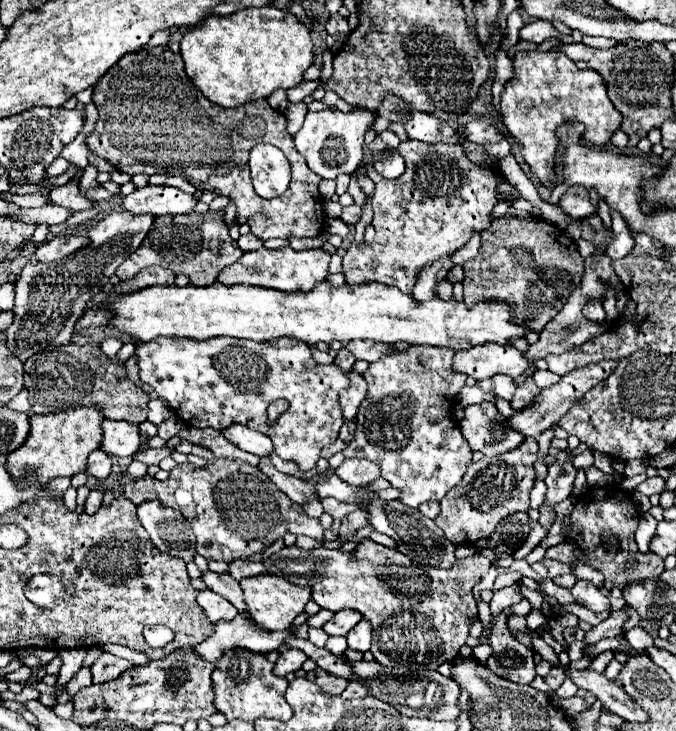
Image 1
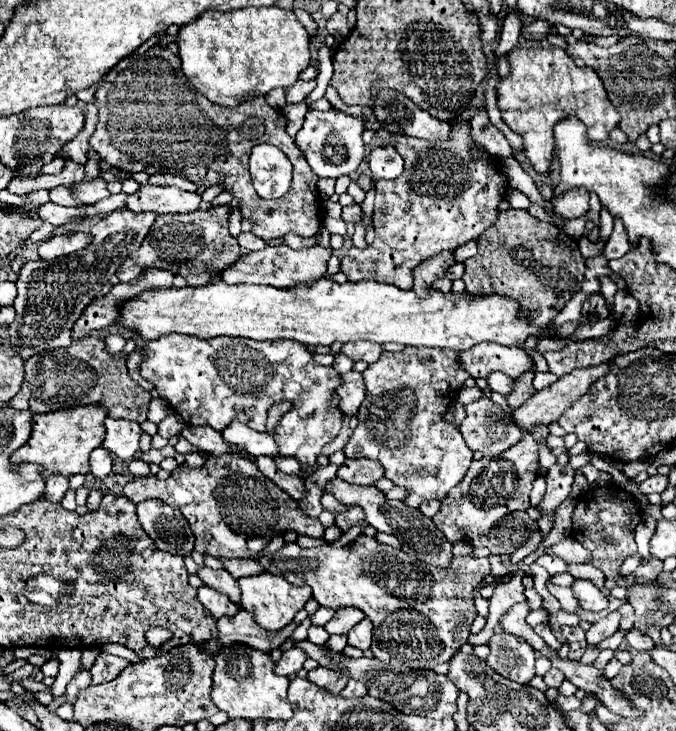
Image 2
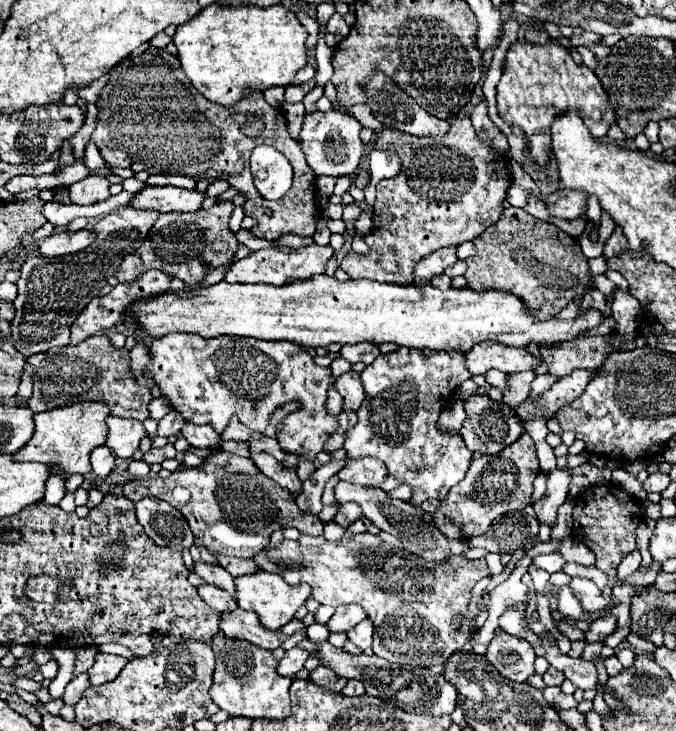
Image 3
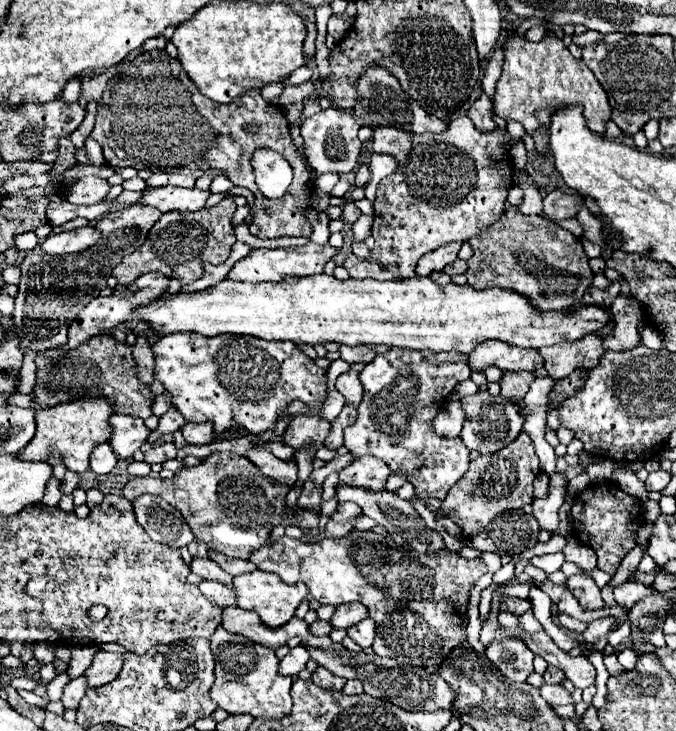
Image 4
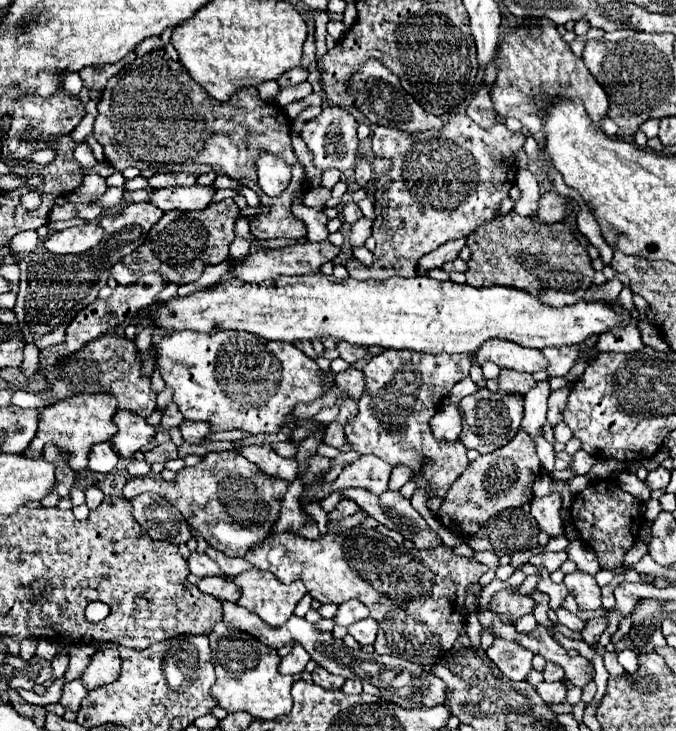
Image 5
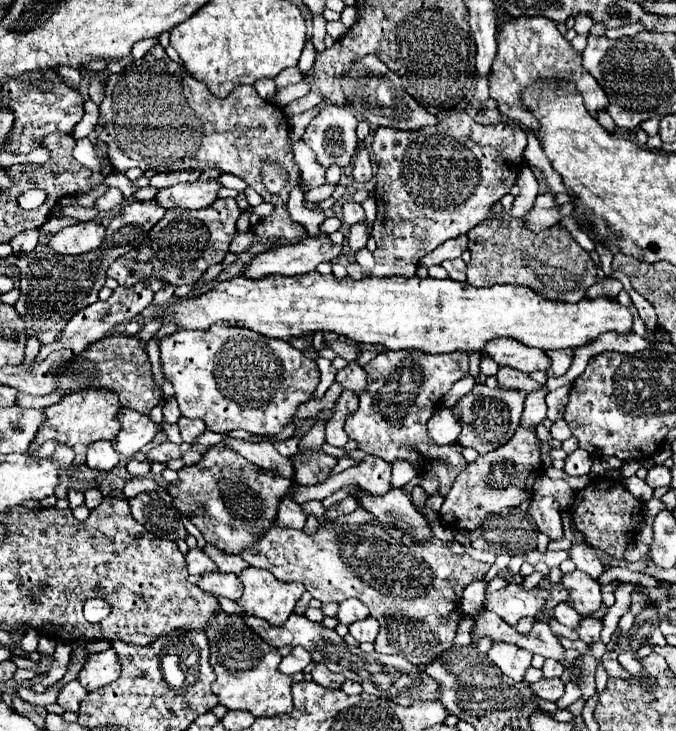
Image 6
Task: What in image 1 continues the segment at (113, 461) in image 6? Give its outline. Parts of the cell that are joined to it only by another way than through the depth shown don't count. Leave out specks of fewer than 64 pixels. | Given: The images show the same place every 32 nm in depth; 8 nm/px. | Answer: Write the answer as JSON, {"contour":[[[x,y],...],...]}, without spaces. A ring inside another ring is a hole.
{"contour":[[[94,450],[92,456],[88,458],[88,474],[92,474],[94,478],[106,478],[110,474],[110,456],[104,452],[104,450]]]}

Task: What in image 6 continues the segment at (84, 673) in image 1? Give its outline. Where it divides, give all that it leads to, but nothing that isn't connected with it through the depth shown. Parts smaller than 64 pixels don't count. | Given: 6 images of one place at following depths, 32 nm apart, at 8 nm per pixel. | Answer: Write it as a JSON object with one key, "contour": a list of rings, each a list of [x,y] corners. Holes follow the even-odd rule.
{"contour":[[[72,680],[60,690],[56,704],[60,704],[64,710],[76,712],[80,708],[80,702],[84,700],[84,696],[86,696],[86,690],[80,686],[78,680]]]}

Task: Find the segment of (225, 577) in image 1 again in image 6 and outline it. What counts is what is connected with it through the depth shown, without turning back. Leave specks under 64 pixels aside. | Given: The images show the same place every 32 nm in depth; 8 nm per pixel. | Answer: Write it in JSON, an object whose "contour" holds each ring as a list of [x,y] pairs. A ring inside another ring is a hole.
{"contour":[[[198,546],[196,548],[188,548],[188,552],[184,554],[184,558],[186,558],[186,566],[188,566],[190,574],[202,576],[204,572],[216,570],[216,564]]]}

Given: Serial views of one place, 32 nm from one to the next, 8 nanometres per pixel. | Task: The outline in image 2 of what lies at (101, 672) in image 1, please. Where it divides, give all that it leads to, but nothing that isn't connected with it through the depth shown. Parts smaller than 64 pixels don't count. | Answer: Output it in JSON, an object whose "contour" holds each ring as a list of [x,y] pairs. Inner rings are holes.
{"contour":[[[102,652],[102,654],[96,658],[94,666],[90,668],[92,684],[102,684],[102,682],[114,680],[126,666],[128,666],[128,660]]]}

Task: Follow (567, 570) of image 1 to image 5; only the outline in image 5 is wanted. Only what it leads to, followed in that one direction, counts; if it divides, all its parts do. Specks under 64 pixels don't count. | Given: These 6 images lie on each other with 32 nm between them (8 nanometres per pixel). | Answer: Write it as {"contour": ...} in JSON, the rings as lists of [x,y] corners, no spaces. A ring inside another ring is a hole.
{"contour":[[[565,551],[533,554],[528,560],[535,567],[544,566],[550,573],[560,568],[567,559]]]}

